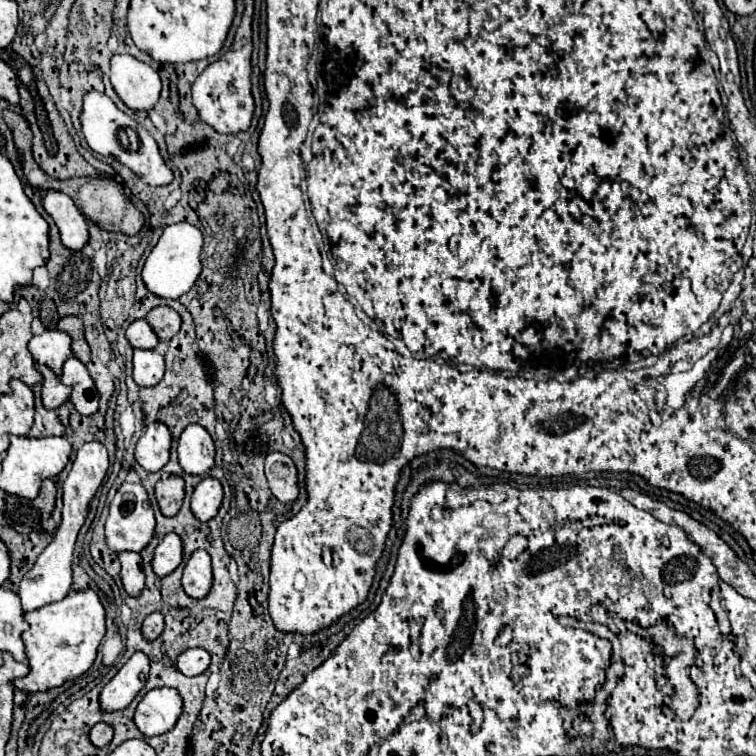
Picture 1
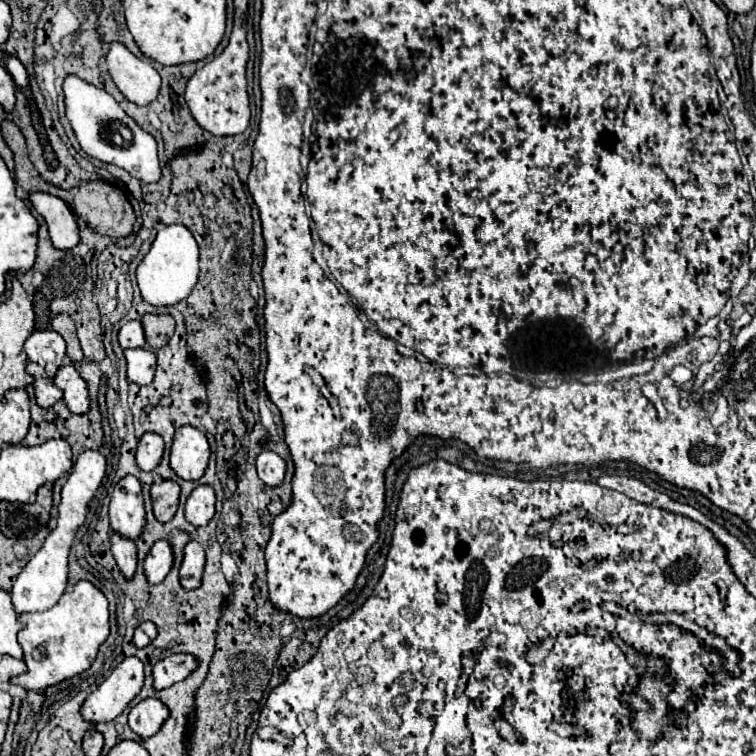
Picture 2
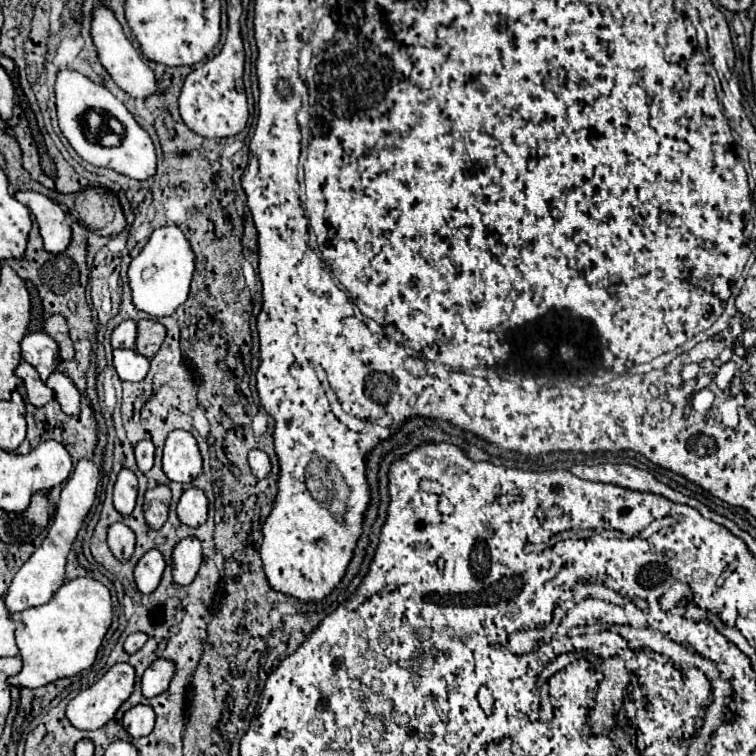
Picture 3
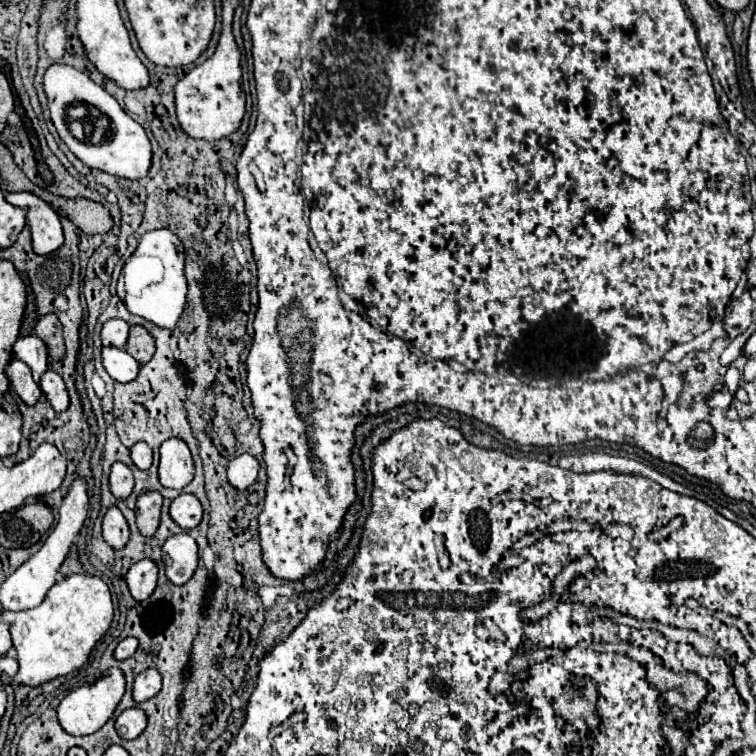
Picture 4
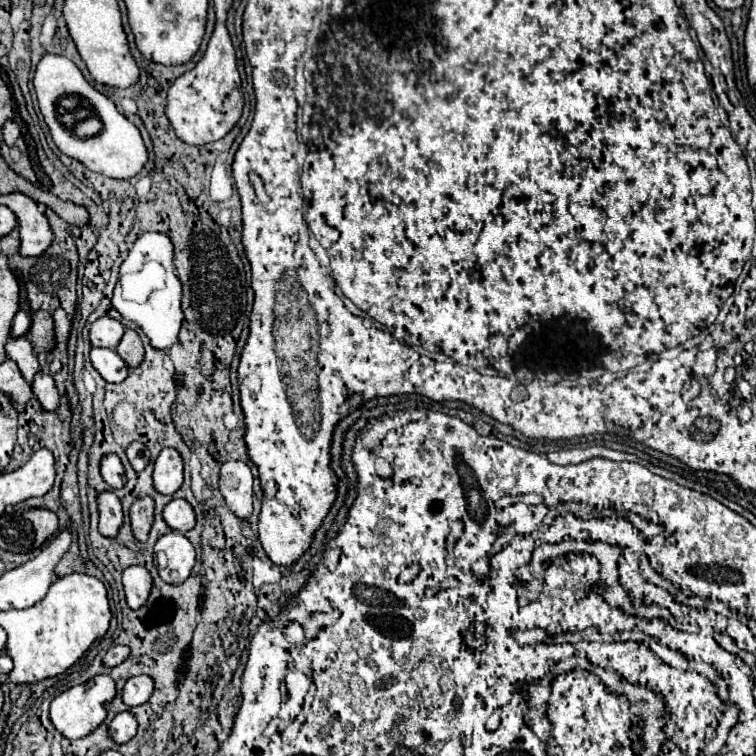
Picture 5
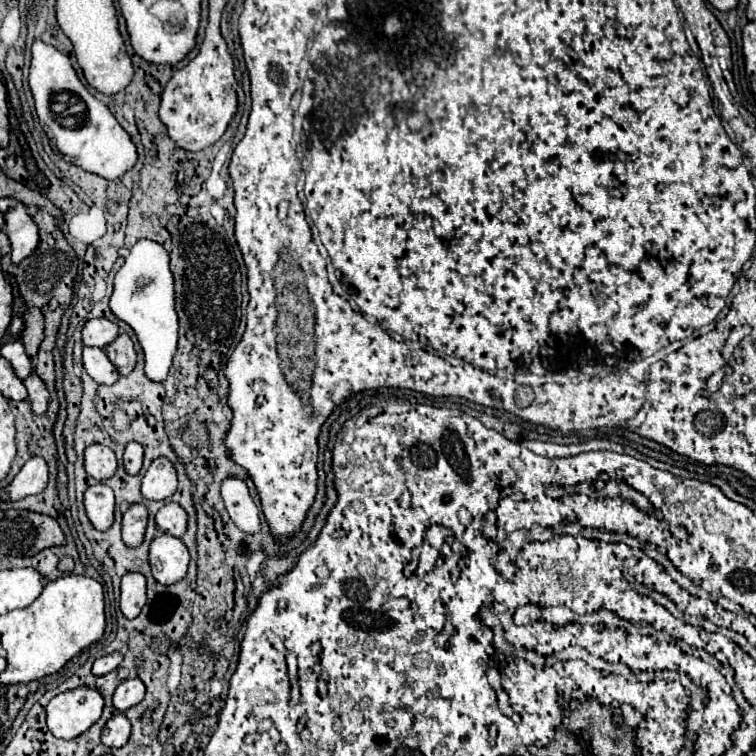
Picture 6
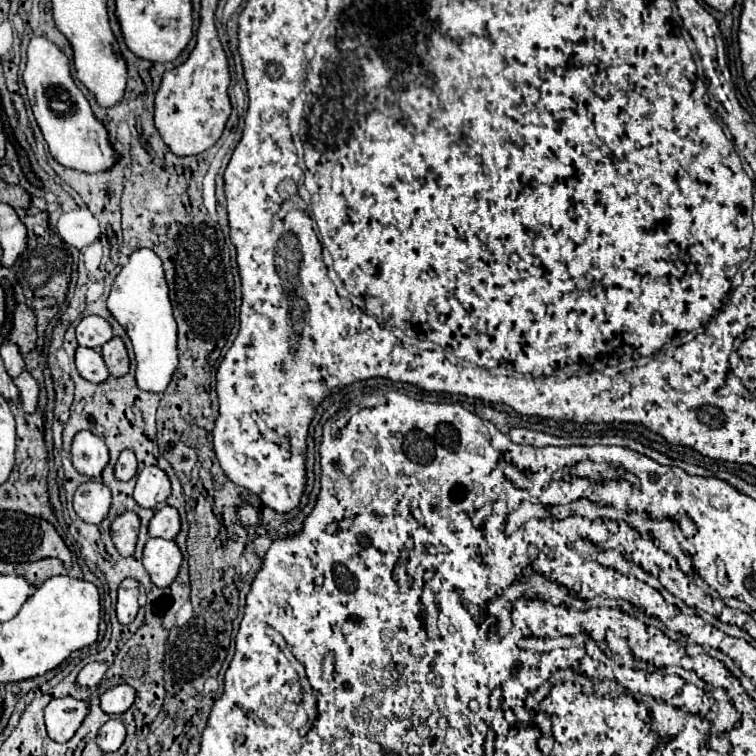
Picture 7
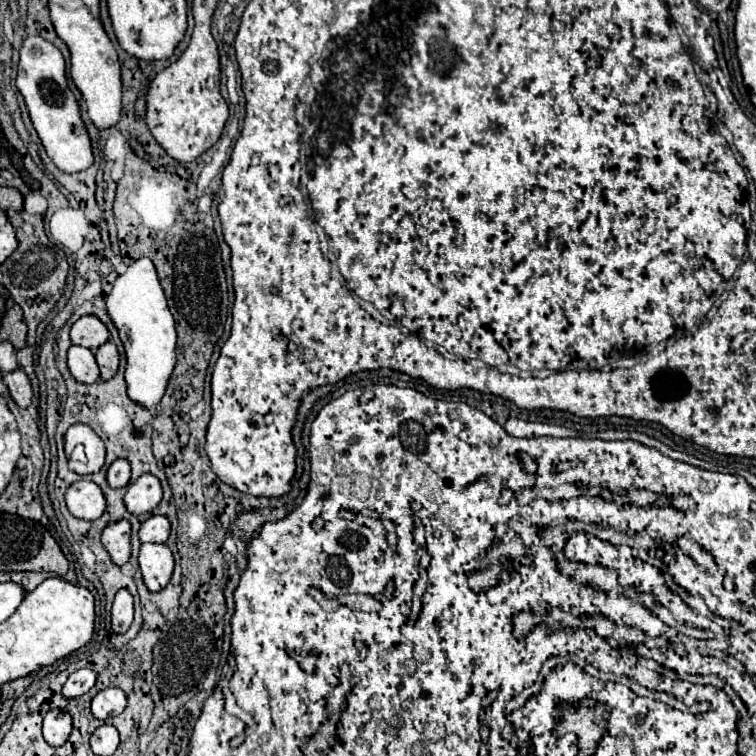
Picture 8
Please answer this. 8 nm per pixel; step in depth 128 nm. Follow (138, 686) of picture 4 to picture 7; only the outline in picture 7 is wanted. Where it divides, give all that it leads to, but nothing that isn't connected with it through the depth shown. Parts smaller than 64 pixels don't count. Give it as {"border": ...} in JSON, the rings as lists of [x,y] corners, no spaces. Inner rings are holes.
{"border":[[[120,684],[120,686],[114,686],[102,694],[100,708],[110,716],[112,714],[120,716],[122,712],[126,712],[132,706],[134,698],[136,698],[136,690],[128,684]]]}

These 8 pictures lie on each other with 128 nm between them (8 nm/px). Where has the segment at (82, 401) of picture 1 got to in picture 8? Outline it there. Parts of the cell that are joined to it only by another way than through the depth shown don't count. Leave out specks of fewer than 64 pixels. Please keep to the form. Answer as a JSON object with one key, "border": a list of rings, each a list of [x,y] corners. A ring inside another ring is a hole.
{"border":[[[22,368],[4,374],[4,384],[8,386],[14,402],[20,408],[30,406],[30,402],[32,402],[32,384],[30,384],[30,380],[28,380],[28,376],[26,376],[26,372]]]}

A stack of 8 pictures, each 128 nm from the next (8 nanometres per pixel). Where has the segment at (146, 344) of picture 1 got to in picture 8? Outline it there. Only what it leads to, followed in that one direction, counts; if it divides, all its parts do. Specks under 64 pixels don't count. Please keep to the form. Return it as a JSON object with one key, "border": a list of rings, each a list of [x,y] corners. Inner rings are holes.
{"border":[[[82,316],[78,322],[74,322],[70,338],[74,344],[90,348],[94,352],[108,340],[108,328],[96,316]]]}

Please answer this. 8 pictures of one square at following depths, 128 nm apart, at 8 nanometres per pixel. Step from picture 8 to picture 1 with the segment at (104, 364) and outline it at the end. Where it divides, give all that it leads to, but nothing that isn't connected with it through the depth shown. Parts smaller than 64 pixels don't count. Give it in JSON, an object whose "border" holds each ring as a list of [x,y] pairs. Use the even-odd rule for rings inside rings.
{"border":[[[156,306],[154,310],[148,312],[146,320],[150,322],[152,330],[158,334],[160,340],[170,340],[178,334],[180,330],[180,314],[176,310],[172,310],[170,306]]]}

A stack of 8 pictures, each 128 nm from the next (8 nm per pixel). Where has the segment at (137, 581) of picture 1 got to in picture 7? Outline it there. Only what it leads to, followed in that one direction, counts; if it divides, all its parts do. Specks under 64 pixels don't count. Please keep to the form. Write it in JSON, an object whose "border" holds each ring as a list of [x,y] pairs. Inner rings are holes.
{"border":[[[84,482],[78,486],[74,494],[74,510],[88,524],[100,524],[110,510],[112,494],[108,486],[100,482]]]}

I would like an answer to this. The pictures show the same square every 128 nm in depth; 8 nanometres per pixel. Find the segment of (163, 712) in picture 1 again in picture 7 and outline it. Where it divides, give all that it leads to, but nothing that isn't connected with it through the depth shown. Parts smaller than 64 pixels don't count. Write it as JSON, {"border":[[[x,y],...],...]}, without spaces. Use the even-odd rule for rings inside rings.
{"border":[[[114,716],[100,728],[96,742],[104,752],[116,752],[122,746],[124,738],[126,738],[126,728],[120,722],[120,718]]]}

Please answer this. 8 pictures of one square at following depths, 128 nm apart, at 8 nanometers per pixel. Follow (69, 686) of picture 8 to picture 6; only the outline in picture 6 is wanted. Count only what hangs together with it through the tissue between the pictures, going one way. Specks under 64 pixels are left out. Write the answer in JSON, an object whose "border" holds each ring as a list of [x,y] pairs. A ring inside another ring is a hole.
{"border":[[[112,652],[112,654],[106,654],[106,656],[98,658],[98,660],[94,662],[94,666],[92,666],[92,674],[94,674],[94,676],[104,676],[104,674],[116,670],[116,668],[120,666],[122,658],[124,658],[124,656],[122,656],[120,652]]]}

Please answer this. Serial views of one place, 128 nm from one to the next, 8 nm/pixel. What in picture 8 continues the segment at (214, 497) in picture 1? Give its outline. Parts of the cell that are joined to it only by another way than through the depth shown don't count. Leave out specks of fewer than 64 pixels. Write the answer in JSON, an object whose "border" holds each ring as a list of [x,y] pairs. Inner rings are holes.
{"border":[[[150,516],[140,528],[140,542],[166,542],[170,536],[170,520],[166,516]]]}

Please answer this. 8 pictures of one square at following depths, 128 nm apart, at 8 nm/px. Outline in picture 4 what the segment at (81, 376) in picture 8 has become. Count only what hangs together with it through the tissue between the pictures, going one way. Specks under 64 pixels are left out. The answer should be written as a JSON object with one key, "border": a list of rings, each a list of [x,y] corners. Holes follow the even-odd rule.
{"border":[[[102,348],[102,364],[116,382],[132,382],[140,372],[140,364],[126,350]]]}

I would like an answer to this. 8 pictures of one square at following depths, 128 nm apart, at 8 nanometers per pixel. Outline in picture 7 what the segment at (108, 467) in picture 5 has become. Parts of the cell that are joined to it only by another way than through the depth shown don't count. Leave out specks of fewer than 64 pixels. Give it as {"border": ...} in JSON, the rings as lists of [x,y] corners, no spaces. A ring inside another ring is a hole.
{"border":[[[78,432],[72,442],[72,464],[74,468],[88,476],[96,478],[108,466],[108,448],[102,438],[94,436],[92,432]]]}

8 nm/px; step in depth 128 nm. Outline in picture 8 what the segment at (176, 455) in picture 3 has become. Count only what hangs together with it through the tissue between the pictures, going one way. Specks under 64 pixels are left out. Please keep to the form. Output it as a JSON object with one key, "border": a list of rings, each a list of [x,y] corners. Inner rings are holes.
{"border":[[[142,474],[134,484],[128,486],[124,504],[132,514],[152,512],[162,500],[162,486],[154,474]]]}

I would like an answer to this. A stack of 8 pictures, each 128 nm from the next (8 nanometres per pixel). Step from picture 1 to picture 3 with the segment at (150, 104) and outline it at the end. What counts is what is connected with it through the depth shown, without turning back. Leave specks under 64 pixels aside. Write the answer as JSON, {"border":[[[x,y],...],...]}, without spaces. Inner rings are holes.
{"border":[[[98,6],[94,10],[94,20],[92,20],[92,38],[94,38],[94,44],[96,44],[96,52],[98,52],[98,58],[102,62],[102,66],[108,70],[108,74],[112,76],[112,80],[126,92],[130,94],[132,98],[136,100],[144,100],[148,96],[152,96],[156,92],[156,76],[152,72],[152,68],[140,58],[140,54],[136,52],[136,48],[130,44],[130,40],[124,36],[122,32],[122,26],[118,24],[118,20],[114,18],[114,14],[104,8],[104,6]]]}

